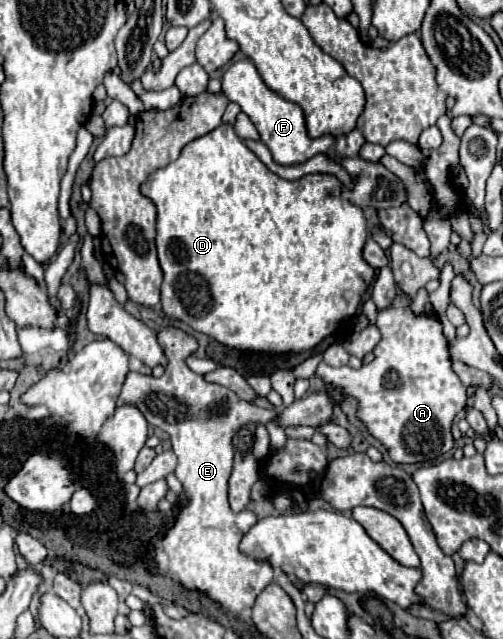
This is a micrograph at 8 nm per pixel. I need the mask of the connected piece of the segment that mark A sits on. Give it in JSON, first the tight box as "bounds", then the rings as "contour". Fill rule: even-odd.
{"bounds":[316,291,468,463],"contour":[[[398,291],[394,305],[378,313],[376,327],[382,333],[382,341],[374,349],[376,359],[372,363],[362,365],[360,369],[350,369],[348,365],[330,367],[326,363],[320,363],[316,375],[320,375],[328,387],[342,389],[342,397],[338,397],[340,401],[348,395],[358,399],[358,417],[366,423],[368,431],[388,449],[394,463],[426,463],[454,447],[450,425],[456,413],[464,409],[468,395],[466,387],[450,367],[450,351],[448,341],[442,333],[442,323],[436,317],[414,315],[408,309],[408,303],[410,297]]]}

